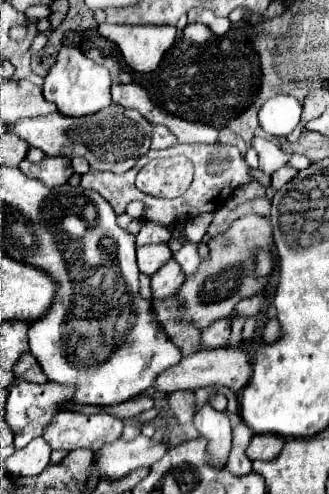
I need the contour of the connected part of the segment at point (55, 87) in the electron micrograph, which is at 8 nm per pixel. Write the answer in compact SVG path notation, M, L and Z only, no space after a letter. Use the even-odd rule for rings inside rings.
M62 47L56 63L50 67L44 79L44 99L54 101L58 111L70 117L92 115L112 103L110 99L110 71L104 65L94 63L76 47Z

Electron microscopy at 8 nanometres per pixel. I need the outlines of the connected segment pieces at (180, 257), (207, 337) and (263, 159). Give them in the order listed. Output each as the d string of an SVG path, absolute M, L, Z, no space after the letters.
M186 243L178 253L174 253L174 259L182 265L184 273L190 277L190 275L196 275L198 271L198 265L200 265L200 255L198 255L198 245L196 243Z
M220 319L202 331L202 347L218 349L226 345L230 339L230 319Z
M252 139L252 147L258 151L260 157L260 169L262 171L276 171L280 167L284 167L290 161L290 155L284 153L274 141L270 139Z

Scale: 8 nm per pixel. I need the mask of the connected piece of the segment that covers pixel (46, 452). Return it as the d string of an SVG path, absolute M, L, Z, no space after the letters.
M38 437L36 441L30 441L28 447L16 449L14 455L6 459L4 471L12 475L26 475L26 477L40 475L50 463L50 453L52 447L42 437Z

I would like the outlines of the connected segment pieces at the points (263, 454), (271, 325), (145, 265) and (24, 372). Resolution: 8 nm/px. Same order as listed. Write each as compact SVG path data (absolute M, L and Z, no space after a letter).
M264 433L264 435L254 435L246 453L250 461L272 461L280 455L280 451L284 449L286 439L280 435L272 435L272 433Z
M270 319L270 321L266 323L266 327L262 329L262 339L264 339L266 343L274 343L278 337L280 337L278 319Z
M144 245L138 249L138 269L144 275L154 275L172 257L168 245Z
M24 353L20 361L14 365L14 377L24 379L24 381L34 381L34 383L46 383L48 377L40 369L40 363L32 353Z

